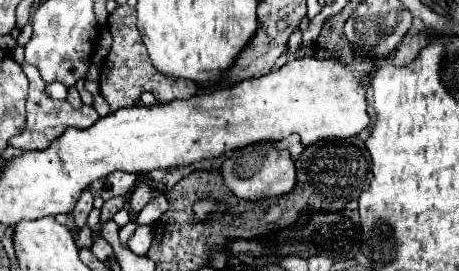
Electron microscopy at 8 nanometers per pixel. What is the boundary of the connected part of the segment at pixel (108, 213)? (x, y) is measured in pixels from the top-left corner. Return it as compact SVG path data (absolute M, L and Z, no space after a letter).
M121 196L121 198L111 198L111 200L107 200L107 202L103 204L103 208L101 208L101 222L105 222L105 220L111 220L111 218L115 216L115 212L119 212L121 208L125 208L125 204L127 204L127 196Z

